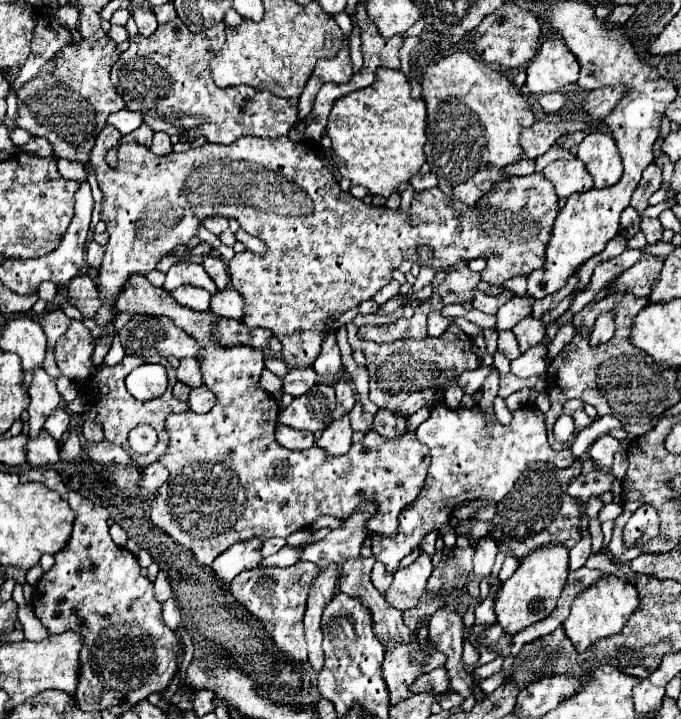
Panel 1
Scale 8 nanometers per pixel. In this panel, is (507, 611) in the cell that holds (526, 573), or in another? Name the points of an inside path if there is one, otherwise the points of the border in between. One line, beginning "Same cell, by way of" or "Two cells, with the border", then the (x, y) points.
Same cell, by way of (520, 593)

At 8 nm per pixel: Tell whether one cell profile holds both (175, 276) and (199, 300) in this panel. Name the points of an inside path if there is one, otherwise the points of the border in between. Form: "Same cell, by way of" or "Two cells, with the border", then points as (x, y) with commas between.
Two cells, with the border (170, 293), (173, 290), (180, 288), (181, 286), (196, 286), (207, 290), (207, 292), (209, 292), (209, 294), (212, 295)

